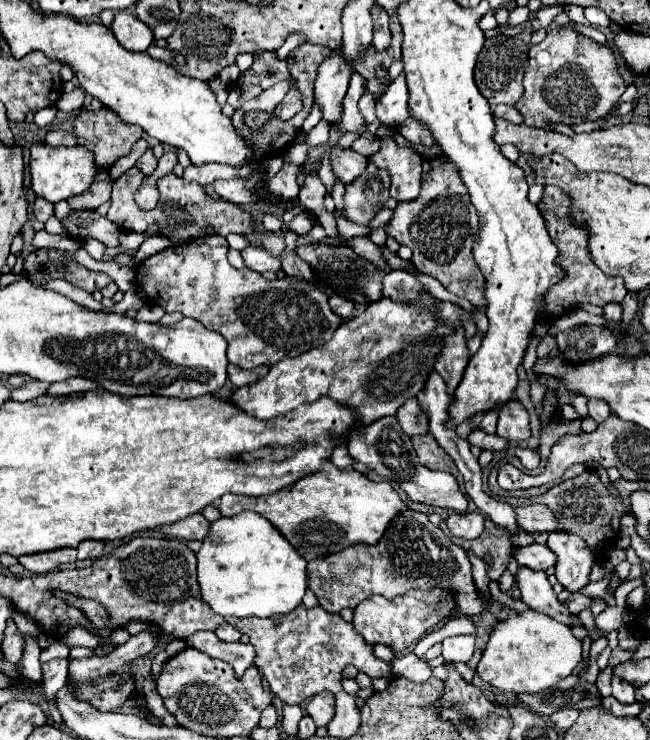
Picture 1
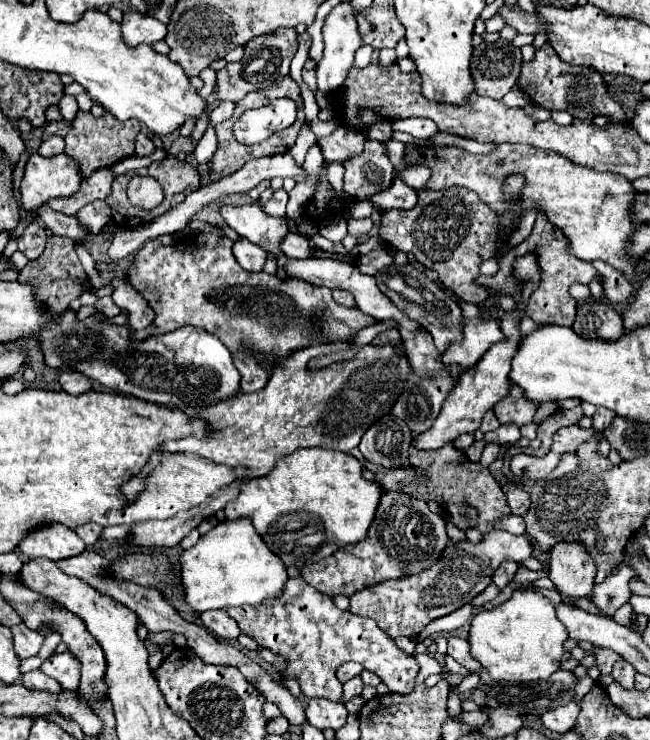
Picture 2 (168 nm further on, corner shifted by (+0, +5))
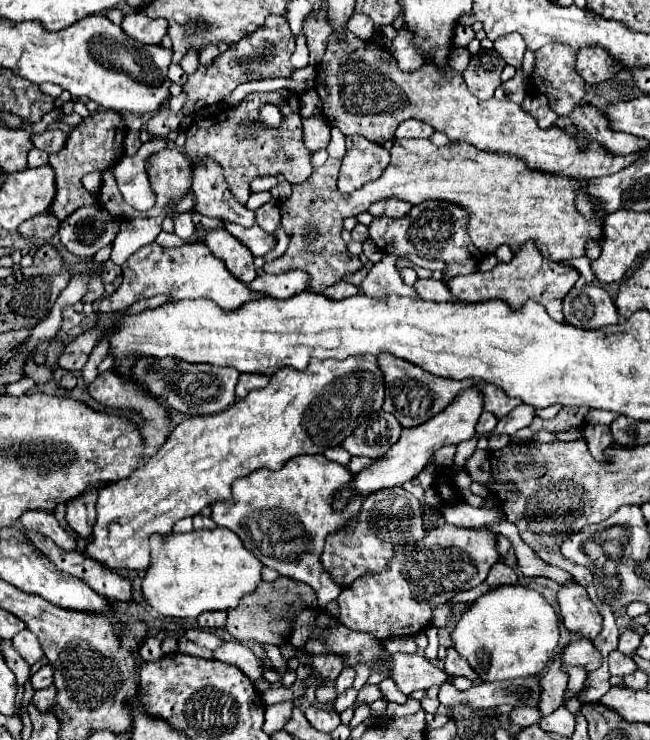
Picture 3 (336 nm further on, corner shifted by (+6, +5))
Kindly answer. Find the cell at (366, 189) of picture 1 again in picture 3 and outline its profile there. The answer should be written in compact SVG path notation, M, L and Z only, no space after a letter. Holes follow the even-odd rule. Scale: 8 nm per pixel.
M362 135L346 137L346 155L342 159L338 189L342 193L352 193L368 181L382 175L390 161L390 151L378 143L362 139Z

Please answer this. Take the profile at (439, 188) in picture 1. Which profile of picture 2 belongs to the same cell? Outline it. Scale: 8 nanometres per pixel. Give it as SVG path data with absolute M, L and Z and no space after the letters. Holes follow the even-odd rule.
M408 167L404 173L422 173L422 177L414 179L410 175L408 183L418 191L418 203L416 207L408 211L392 209L384 211L382 225L380 225L380 237L392 245L394 249L400 249L404 253L412 253L422 265L436 271L440 275L440 283L450 287L462 301L482 305L490 289L484 285L474 283L478 277L478 269L482 261L490 259L498 251L498 219L492 209L488 209L486 203L480 201L480 197L466 187L446 187L440 191L432 191L426 187L428 181L428 167Z

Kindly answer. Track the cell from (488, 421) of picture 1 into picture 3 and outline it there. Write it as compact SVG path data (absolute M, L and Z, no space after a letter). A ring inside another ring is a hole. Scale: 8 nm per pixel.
M482 411L480 419L478 419L478 425L476 425L476 433L478 435L490 435L494 431L496 423L498 423L498 419L494 415L490 415L488 411Z

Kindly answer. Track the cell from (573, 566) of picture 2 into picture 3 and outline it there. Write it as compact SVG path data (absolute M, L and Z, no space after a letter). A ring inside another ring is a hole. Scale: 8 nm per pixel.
M562 585L558 591L558 603L564 627L570 633L586 637L588 641L594 641L598 637L598 633L602 631L602 617L584 587Z

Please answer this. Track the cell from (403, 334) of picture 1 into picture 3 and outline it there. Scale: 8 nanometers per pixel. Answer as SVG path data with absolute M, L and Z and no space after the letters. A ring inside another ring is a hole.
M372 355L348 357L344 361L310 361L304 371L296 371L294 367L280 369L272 375L268 387L250 391L230 409L216 415L184 419L172 429L170 439L148 463L144 463L144 467L100 489L92 541L86 545L84 555L108 569L146 569L150 565L150 535L170 533L176 521L198 515L216 499L230 499L234 479L254 469L280 469L296 455L316 455L324 453L328 447L340 445L362 421L380 411L382 401L384 381Z

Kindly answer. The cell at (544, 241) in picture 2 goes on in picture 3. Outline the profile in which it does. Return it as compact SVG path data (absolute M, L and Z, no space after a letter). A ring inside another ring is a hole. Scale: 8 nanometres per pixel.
M526 243L520 253L514 255L510 263L498 263L492 271L474 271L470 275L454 277L448 279L448 291L456 301L466 301L466 303L478 303L478 301L490 301L490 299L502 299L510 303L512 309L518 309L524 305L526 299L534 299L536 303L544 305L546 311L552 315L552 319L562 321L562 299L566 293L574 287L578 281L578 271L572 267L564 267L562 263L554 263L538 253L534 243Z

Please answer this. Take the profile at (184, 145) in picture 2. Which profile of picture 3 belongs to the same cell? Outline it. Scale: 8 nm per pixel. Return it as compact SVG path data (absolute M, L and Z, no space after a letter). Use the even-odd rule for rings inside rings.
M280 89L274 93L250 93L246 95L236 107L224 109L216 115L196 119L186 129L186 145L184 151L190 159L200 157L212 157L216 159L222 169L224 177L230 185L230 191L236 195L236 199L244 205L250 195L250 181L258 175L278 175L284 173L284 179L292 185L306 181L314 169L310 165L310 149L306 149L302 141L302 121L298 113L298 97L290 93L288 89ZM266 105L276 105L282 111L280 127L268 129L264 123L252 123L252 119L258 119L258 111Z

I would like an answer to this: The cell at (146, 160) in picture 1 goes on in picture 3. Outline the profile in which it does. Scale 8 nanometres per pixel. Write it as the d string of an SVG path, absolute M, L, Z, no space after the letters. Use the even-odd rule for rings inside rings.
M128 131L124 137L124 153L134 155L140 149L140 145L142 145L142 141L138 137L138 131Z

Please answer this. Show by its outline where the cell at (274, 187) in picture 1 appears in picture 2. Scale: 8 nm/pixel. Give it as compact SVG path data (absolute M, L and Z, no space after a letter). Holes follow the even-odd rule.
M278 189L262 209L274 217L286 217L286 203L288 203L288 193L284 189Z

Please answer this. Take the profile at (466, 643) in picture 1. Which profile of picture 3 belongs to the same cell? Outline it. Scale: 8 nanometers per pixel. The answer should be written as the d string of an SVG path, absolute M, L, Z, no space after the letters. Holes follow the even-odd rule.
M450 647L448 655L446 655L446 673L450 677L466 677L470 681L474 681L478 675L474 673L474 669Z

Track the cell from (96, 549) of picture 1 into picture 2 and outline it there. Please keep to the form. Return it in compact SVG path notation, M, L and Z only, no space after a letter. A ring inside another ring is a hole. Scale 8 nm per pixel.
M85 524L76 529L78 536L85 542L86 546L93 546L100 537L102 527L97 524Z

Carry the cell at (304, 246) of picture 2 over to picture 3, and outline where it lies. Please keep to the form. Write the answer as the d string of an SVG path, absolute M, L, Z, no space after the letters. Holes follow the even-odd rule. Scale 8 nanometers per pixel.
M224 223L224 229L228 233L232 233L240 243L244 243L258 257L264 257L276 245L276 237L274 235L268 235L258 225L244 229L244 227L238 227L234 223Z

